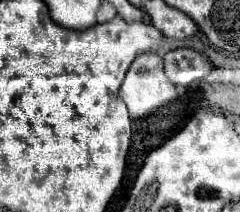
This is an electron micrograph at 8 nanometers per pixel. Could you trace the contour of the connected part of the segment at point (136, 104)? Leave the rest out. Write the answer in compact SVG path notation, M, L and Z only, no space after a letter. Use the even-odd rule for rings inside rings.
M140 54L126 72L124 84L120 86L120 98L126 102L128 112L130 112L132 118L148 116L154 110L158 110L160 106L164 106L168 102L174 102L178 98L178 92L176 92L176 86L172 82L168 82L168 78L164 74L162 56L158 56L158 54Z

